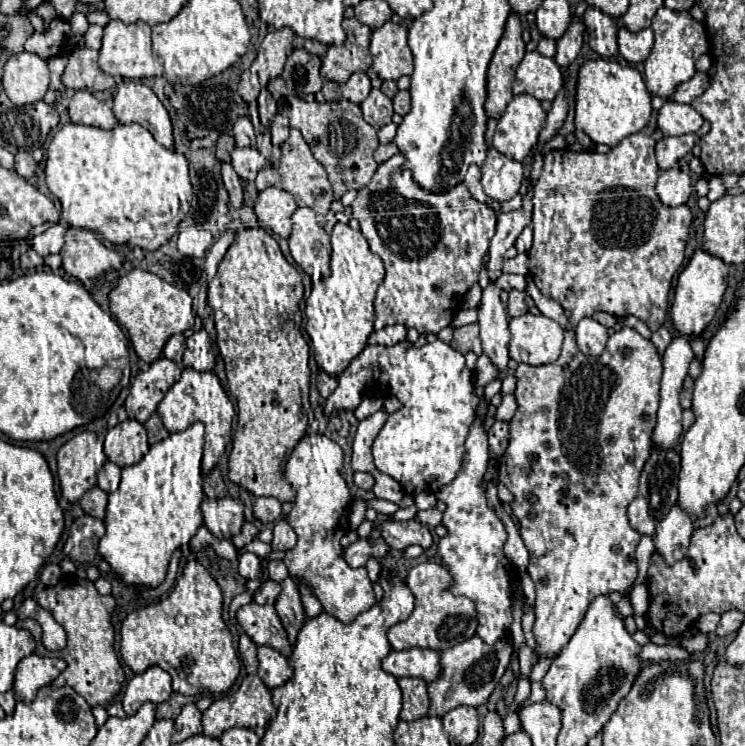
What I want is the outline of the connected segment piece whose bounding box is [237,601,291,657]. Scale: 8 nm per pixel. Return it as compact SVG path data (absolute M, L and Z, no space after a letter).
M251 601L237 611L237 621L257 645L269 645L285 657L291 655L287 633L273 605L257 605L255 601Z

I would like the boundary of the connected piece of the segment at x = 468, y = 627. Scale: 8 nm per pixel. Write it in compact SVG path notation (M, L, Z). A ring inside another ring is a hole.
M427 561L413 567L405 579L407 587L415 595L415 609L409 619L397 623L387 631L389 643L393 649L403 651L409 647L427 647L435 651L445 651L447 647L459 645L465 639L471 639L477 631L479 617L475 605L467 597L457 597L449 589L453 585L453 577L445 565Z

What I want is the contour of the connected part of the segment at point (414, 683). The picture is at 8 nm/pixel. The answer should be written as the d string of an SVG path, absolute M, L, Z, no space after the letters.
M403 677L403 679L399 679L399 687L403 691L401 719L403 721L415 721L415 719L425 717L429 711L429 705L431 705L427 683L423 679Z

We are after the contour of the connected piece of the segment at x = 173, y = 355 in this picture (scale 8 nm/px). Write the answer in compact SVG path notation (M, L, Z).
M173 335L173 337L167 341L167 345L165 345L165 349L163 349L163 355L165 355L167 359L175 361L179 367L183 367L183 363L181 363L183 351L185 351L185 337L183 337L183 335Z

